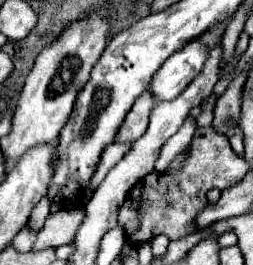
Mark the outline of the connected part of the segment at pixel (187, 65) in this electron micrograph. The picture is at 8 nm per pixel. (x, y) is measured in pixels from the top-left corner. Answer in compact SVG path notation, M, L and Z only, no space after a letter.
M188 42L184 50L178 50L164 62L164 66L154 74L152 78L152 94L156 94L156 100L172 100L176 98L190 82L204 70L204 62L208 60L208 50L212 50L208 44L200 42Z

